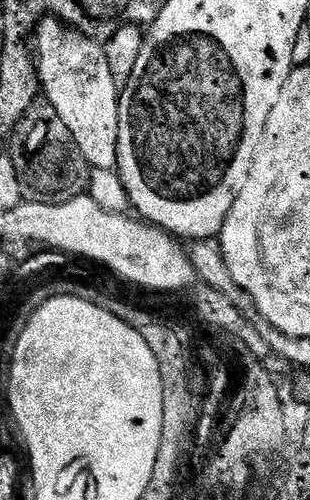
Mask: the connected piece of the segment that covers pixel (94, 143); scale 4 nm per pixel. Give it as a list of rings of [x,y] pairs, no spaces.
[[[46,19],[31,37],[37,83],[44,100],[59,113],[92,169],[116,170],[119,147],[119,86],[107,64],[102,42],[78,33],[63,21]]]

